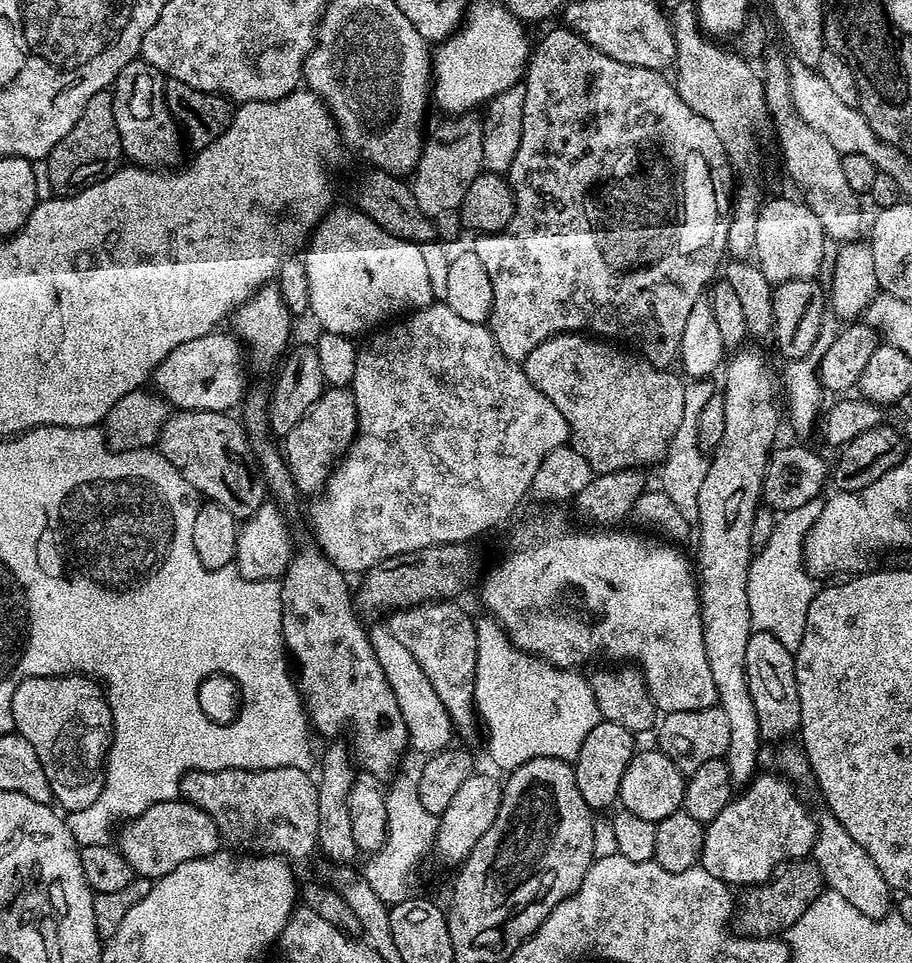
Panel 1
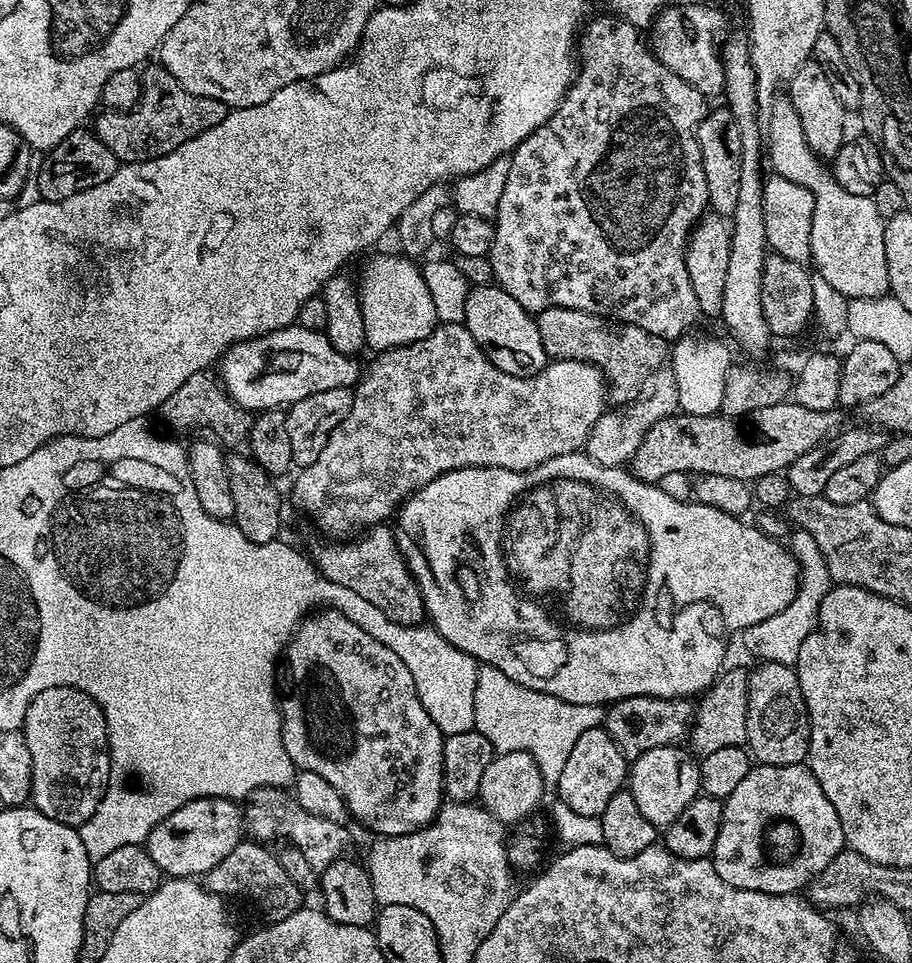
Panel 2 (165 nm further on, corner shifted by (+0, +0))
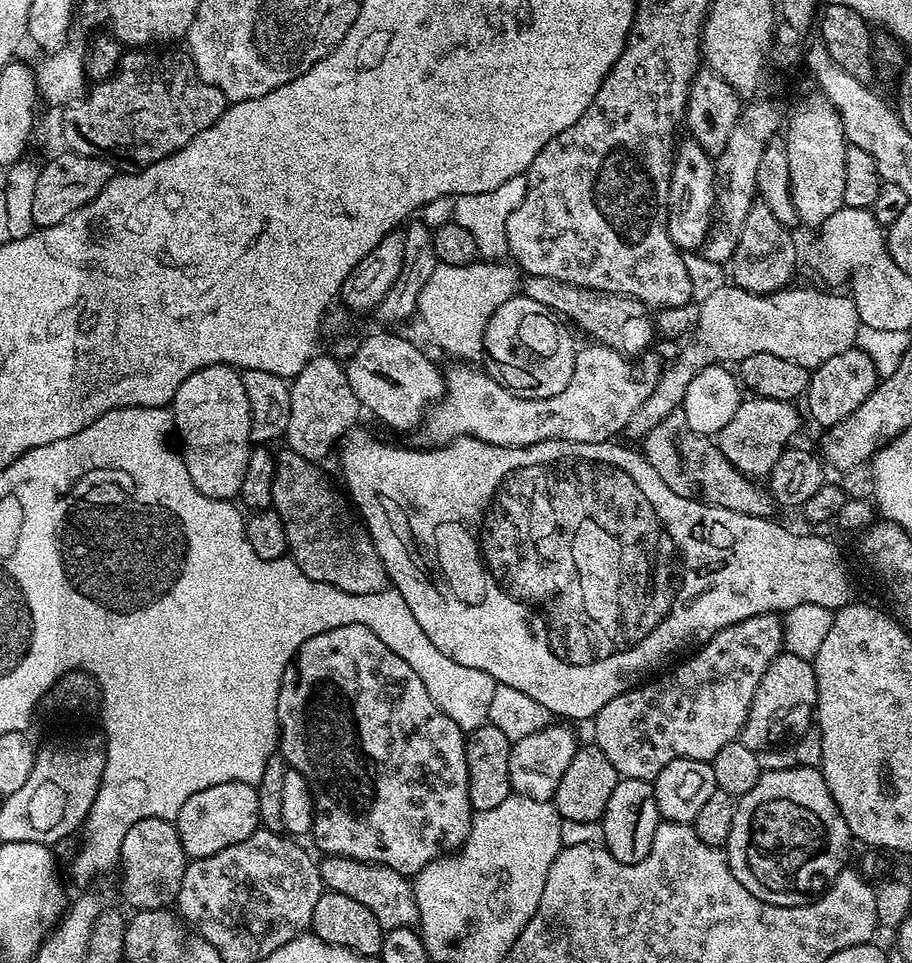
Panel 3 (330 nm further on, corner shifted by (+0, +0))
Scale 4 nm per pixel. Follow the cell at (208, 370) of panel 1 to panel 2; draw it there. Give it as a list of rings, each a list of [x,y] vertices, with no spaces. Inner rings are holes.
[[[301,324],[240,340],[224,351],[218,361],[220,383],[229,398],[254,414],[270,408],[283,409],[322,390],[351,389],[362,375],[359,359],[335,349],[322,332],[306,330]]]

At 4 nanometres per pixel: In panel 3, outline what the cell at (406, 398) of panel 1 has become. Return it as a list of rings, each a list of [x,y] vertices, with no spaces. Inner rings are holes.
[[[592,342],[589,348],[581,347],[576,353],[574,374],[570,374],[570,382],[562,394],[554,394],[554,398],[522,398],[513,394],[509,388],[489,376],[483,367],[473,366],[468,362],[452,362],[444,372],[444,395],[424,413],[423,421],[415,429],[415,443],[421,448],[441,448],[463,436],[478,438],[482,442],[490,442],[503,448],[525,448],[547,440],[565,440],[566,442],[582,442],[583,444],[606,444],[619,437],[625,425],[646,402],[650,391],[649,385],[643,384],[632,373],[629,357],[615,352],[604,344]]]

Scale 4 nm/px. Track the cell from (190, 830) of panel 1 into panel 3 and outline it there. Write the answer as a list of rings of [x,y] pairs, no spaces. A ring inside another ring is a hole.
[[[222,782],[218,786],[198,790],[198,794],[186,798],[186,806],[178,810],[174,823],[182,850],[189,858],[197,860],[218,854],[218,850],[226,850],[226,846],[234,846],[234,842],[250,838],[250,834],[261,827],[258,794],[255,787],[246,782]]]

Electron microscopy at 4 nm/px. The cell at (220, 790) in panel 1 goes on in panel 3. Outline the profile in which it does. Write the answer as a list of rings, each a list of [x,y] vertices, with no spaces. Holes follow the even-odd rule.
[[[325,855],[323,859],[319,861],[319,866],[325,889],[346,894],[354,898],[354,902],[362,902],[362,906],[366,906],[366,910],[370,910],[370,914],[378,918],[381,928],[411,928],[419,921],[418,902],[414,898],[412,880],[405,873],[381,864],[348,860],[344,856]]]

